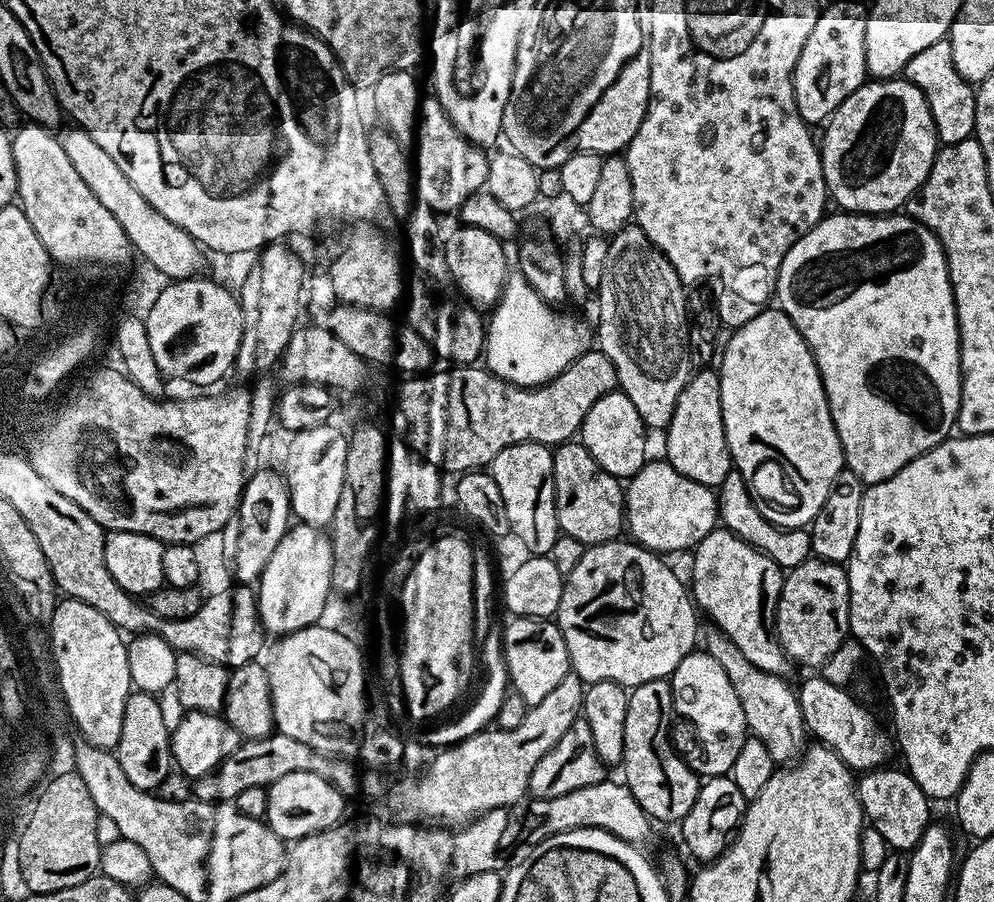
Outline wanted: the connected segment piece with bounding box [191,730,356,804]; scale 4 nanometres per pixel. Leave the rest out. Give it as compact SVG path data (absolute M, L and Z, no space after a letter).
M276 730L266 738L241 739L240 745L216 768L191 781L191 795L207 804L226 804L235 802L238 794L250 790L250 786L267 788L278 782L278 778L286 778L286 774L309 772L326 778L326 782L333 784L344 797L352 798L356 792L356 768L348 760L351 759L340 754L319 752L314 746L306 746L306 742L298 742L298 738Z

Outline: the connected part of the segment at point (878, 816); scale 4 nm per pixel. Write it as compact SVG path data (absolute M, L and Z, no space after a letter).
M892 767L873 768L872 771L865 772L859 777L860 805L864 811L865 821L871 828L878 830L882 838L886 838L889 849L908 854L918 846L922 834L928 829L930 801L922 786L914 782L908 771Z

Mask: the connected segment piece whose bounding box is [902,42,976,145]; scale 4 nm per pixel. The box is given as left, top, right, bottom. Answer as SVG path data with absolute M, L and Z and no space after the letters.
M941 42L922 50L922 54L914 54L914 58L906 62L902 76L922 90L941 145L973 139L976 131L976 88L962 79L958 70L954 70L947 43Z

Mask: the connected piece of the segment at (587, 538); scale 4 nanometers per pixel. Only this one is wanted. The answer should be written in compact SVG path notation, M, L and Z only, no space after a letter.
M576 438L555 445L552 461L556 513L561 533L578 538L578 542L585 546L621 539L626 532L625 485L607 473L595 461L590 450Z

